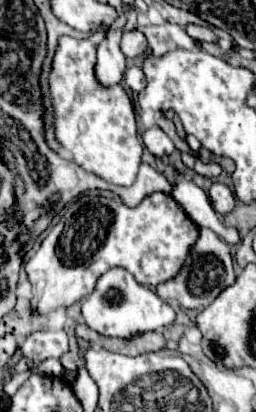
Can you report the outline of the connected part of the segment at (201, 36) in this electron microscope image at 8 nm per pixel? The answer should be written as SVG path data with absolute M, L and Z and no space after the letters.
M187 24L187 26L185 26L185 32L187 32L191 38L195 38L195 40L207 40L207 42L213 42L213 40L215 40L213 32L211 32L209 28L205 28L205 26Z

